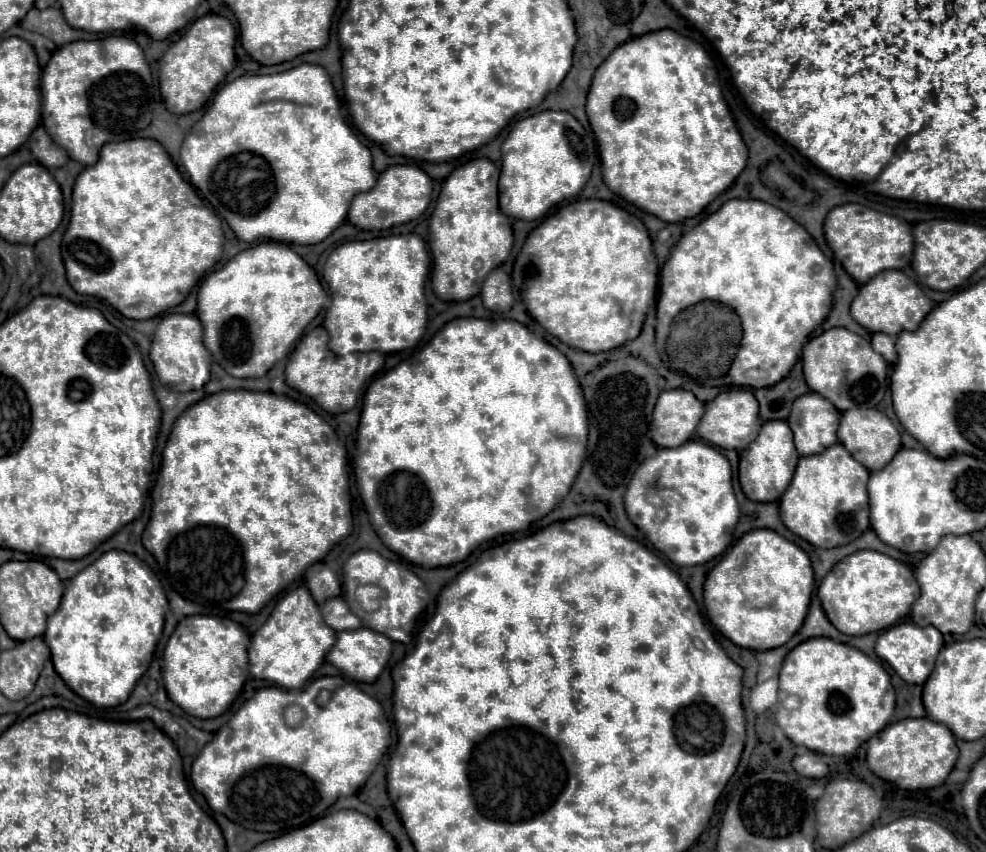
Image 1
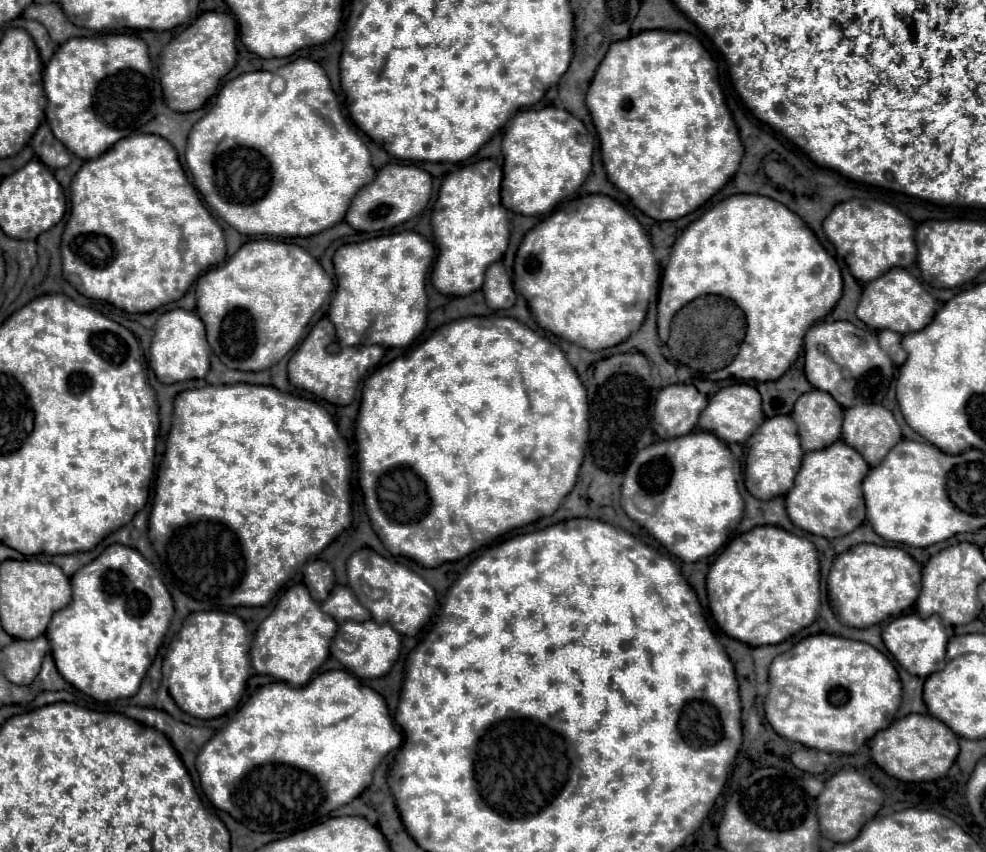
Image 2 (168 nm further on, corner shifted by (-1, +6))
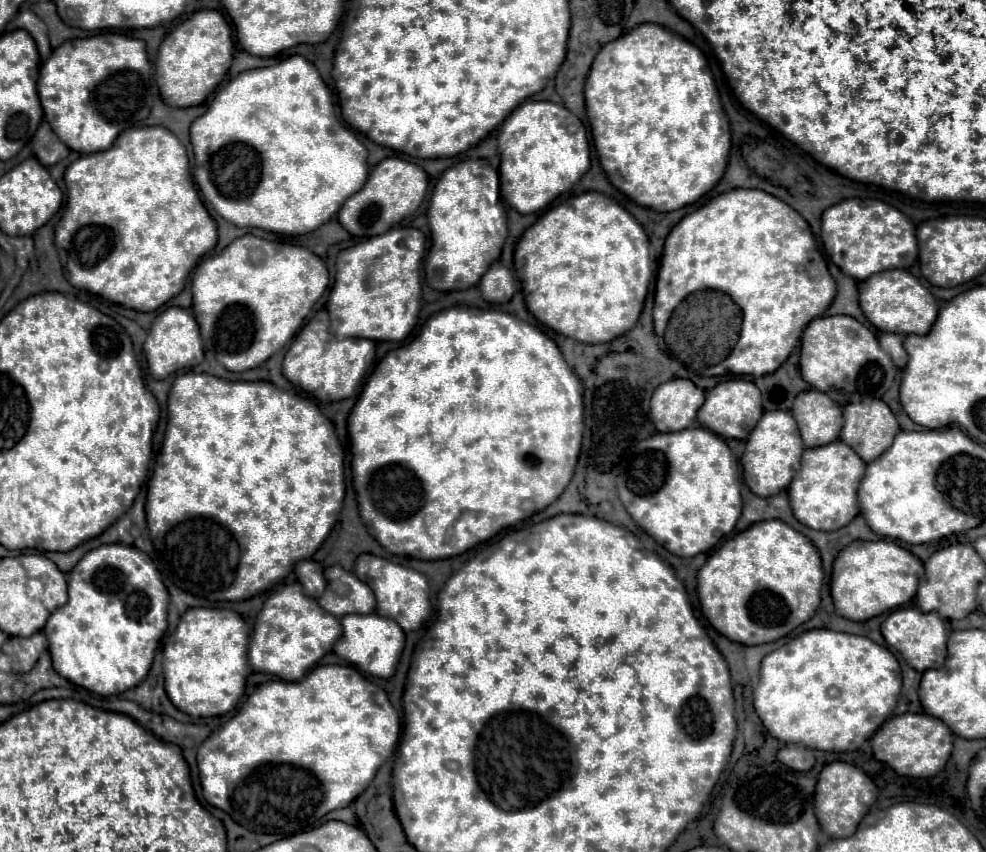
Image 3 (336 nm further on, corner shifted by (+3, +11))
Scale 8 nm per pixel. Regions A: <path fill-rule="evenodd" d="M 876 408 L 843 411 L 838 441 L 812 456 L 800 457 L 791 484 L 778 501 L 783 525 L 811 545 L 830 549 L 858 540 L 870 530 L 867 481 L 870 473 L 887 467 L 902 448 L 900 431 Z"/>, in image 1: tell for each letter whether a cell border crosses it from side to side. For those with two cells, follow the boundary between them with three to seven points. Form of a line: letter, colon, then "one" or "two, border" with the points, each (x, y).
A: two, border (837, 441), (854, 457), (870, 472)

